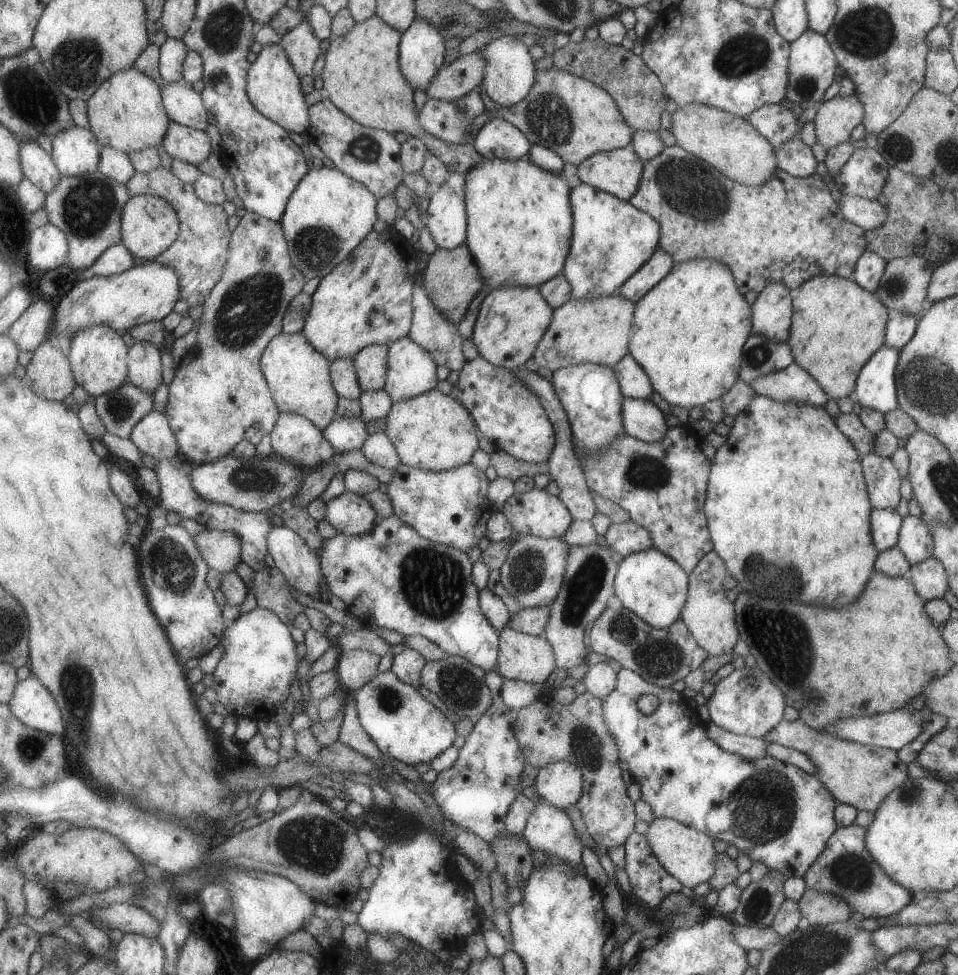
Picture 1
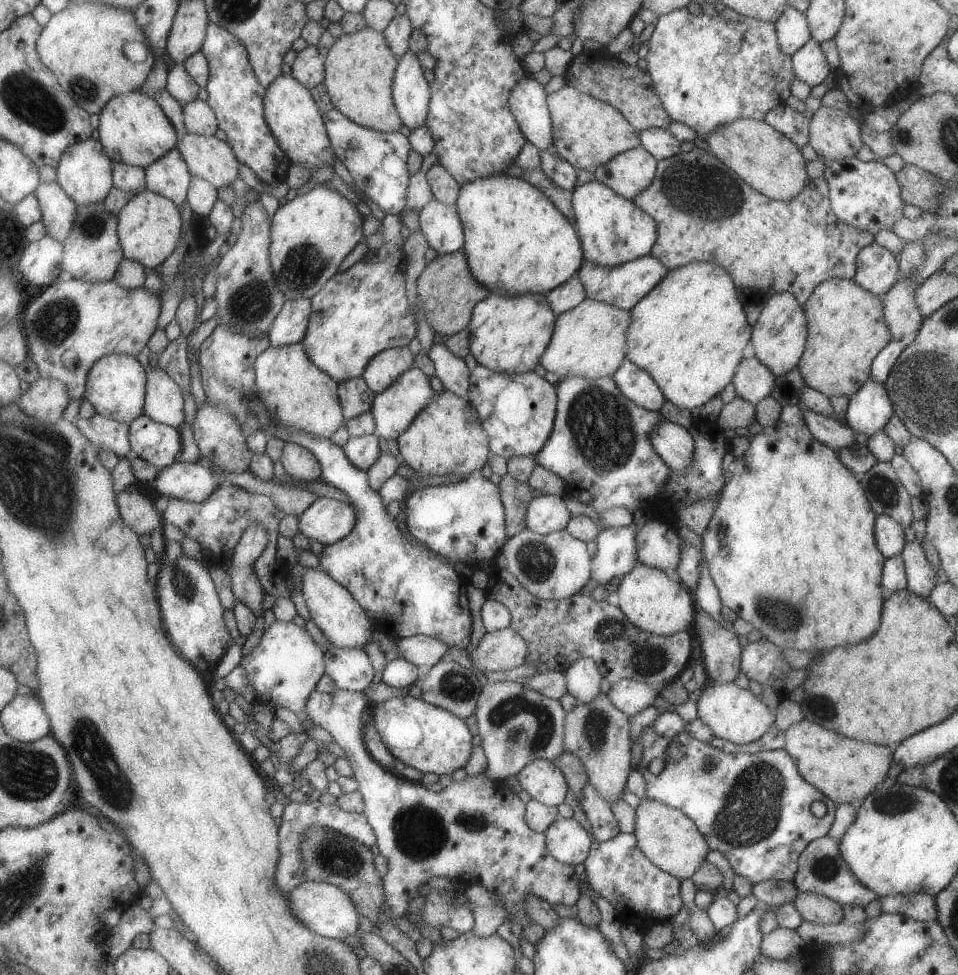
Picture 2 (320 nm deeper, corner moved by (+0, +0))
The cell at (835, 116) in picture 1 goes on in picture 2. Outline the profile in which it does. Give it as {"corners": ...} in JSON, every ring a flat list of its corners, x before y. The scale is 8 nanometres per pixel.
{"corners":[[821,106,810,118,807,143,826,161,854,157,862,140,850,111]]}

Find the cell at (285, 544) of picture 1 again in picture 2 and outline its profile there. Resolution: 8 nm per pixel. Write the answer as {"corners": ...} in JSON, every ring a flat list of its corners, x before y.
{"corners":[[320,567,303,568,301,576,301,596,305,600,311,621,325,634,325,638,334,647,361,648,370,642,371,620,365,616,361,606,340,586,329,574]]}

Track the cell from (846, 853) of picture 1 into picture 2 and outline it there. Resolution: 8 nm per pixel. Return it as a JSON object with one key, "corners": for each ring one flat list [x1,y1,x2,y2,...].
{"corners":[[823,836,809,842,803,852,798,855,795,878,792,881,796,890,811,892,829,898,839,905,861,906,864,908,874,900,878,900,877,894,863,884,857,882,857,878,851,874,849,866,845,864,839,854,838,842]]}

